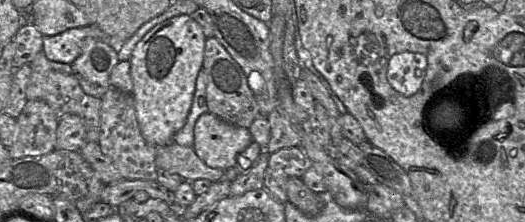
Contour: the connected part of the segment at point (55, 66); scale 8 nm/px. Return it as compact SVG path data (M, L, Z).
M41 50L30 63L31 76L26 89L27 100L42 100L58 118L64 114L78 115L84 122L86 141L99 142L101 99L84 93L70 64L50 61Z

